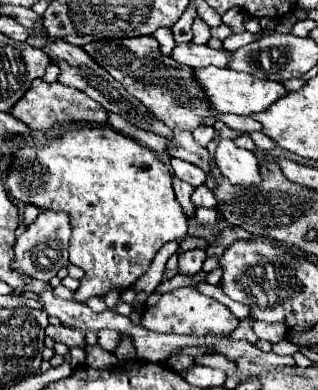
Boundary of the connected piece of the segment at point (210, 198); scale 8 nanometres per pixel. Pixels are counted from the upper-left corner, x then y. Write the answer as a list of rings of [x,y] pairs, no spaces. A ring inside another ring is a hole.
[[[200,185],[192,193],[192,203],[194,203],[194,207],[210,207],[210,209],[214,209],[218,201],[216,201],[216,195],[210,189],[206,189],[204,185]]]

